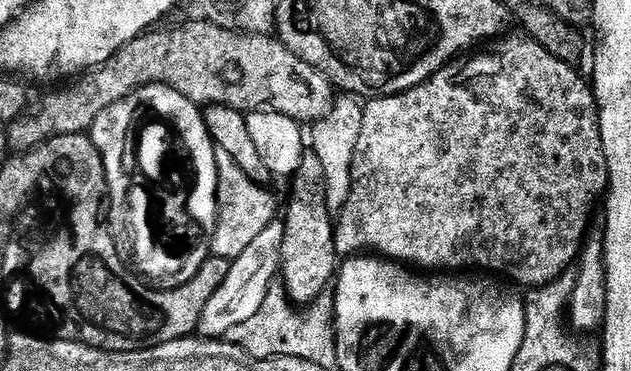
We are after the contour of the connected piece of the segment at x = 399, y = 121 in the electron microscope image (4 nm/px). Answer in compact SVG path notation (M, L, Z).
M502 39L494 52L485 52L482 56L477 56L474 60L466 62L462 68L453 68L454 66L446 66L437 71L429 80L424 80L419 86L409 88L406 92L400 92L397 96L379 96L370 99L364 105L365 113L363 114L363 130L359 130L359 142L355 142L355 158L351 166L351 188L350 194L345 202L345 207L341 209L335 220L335 231L333 234L334 249L342 257L349 258L354 254L360 253L362 250L369 249L374 253L380 254L382 257L388 258L394 262L404 262L409 266L416 266L421 270L477 270L473 268L486 268L486 273L497 274L493 272L502 272L505 276L510 276L514 280L512 283L526 284L526 289L536 290L546 284L550 284L552 280L557 280L564 272L570 271L569 264L578 259L579 253L582 251L583 243L581 239L585 236L585 231L589 228L589 215L593 212L593 207L598 207L599 201L606 195L609 187L609 171L607 170L607 158L603 158L603 142L601 141L601 131L599 130L599 118L597 117L597 99L593 97L593 90L588 79L585 80L576 71L578 70L572 64L565 64L559 58L555 58L547 50L543 50L543 46L532 42L524 42L520 44L517 40Z

